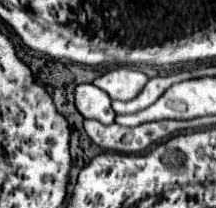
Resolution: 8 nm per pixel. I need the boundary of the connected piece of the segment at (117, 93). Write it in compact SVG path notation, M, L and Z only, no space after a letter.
M128 67L112 69L94 81L96 87L106 91L112 99L120 99L120 101L134 99L140 93L140 89L144 89L146 83L148 83L146 73Z

